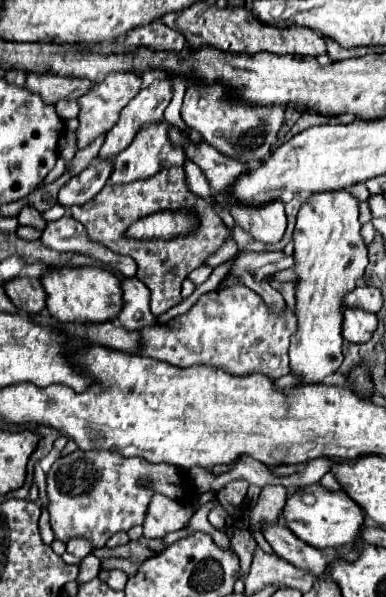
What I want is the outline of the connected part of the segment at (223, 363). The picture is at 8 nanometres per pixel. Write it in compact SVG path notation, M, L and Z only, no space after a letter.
M236 284L230 288L218 288L204 294L186 314L170 320L168 324L152 326L142 330L142 354L148 358L156 358L168 362L178 368L186 368L192 364L212 364L220 368L228 368L230 374L261 373L270 376L272 380L290 374L290 359L288 355L290 338L296 332L298 322L296 314L286 308L284 314L272 314L266 302L244 284Z

